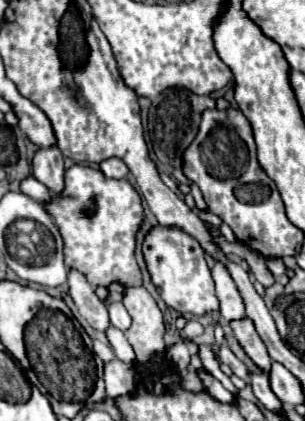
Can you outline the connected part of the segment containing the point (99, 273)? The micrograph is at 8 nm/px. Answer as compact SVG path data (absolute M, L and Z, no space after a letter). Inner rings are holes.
M74 164L66 170L62 194L52 196L52 202L48 202L44 208L54 218L62 234L68 268L82 272L92 286L110 286L112 282L142 286L142 272L134 258L134 250L136 232L144 222L144 208L140 194L126 178L104 178L98 168ZM92 202L96 206L96 212L92 218L88 218L84 214L84 208Z

